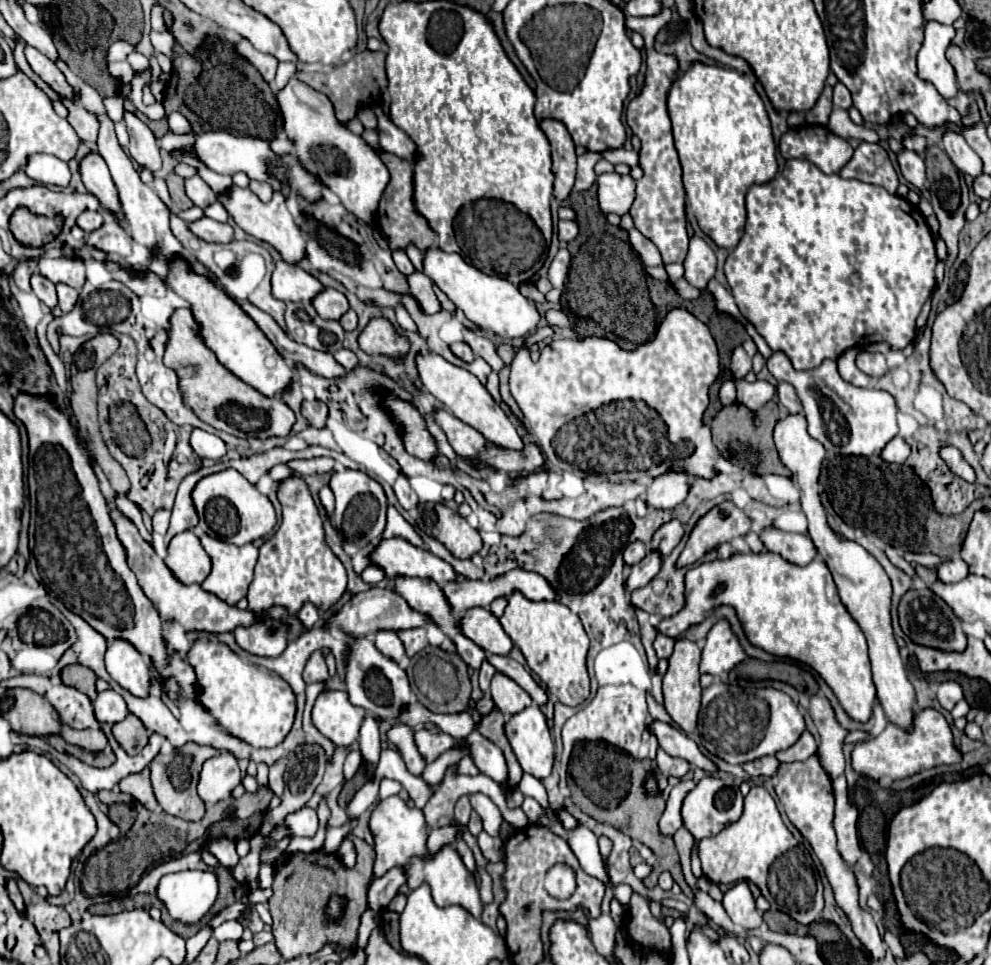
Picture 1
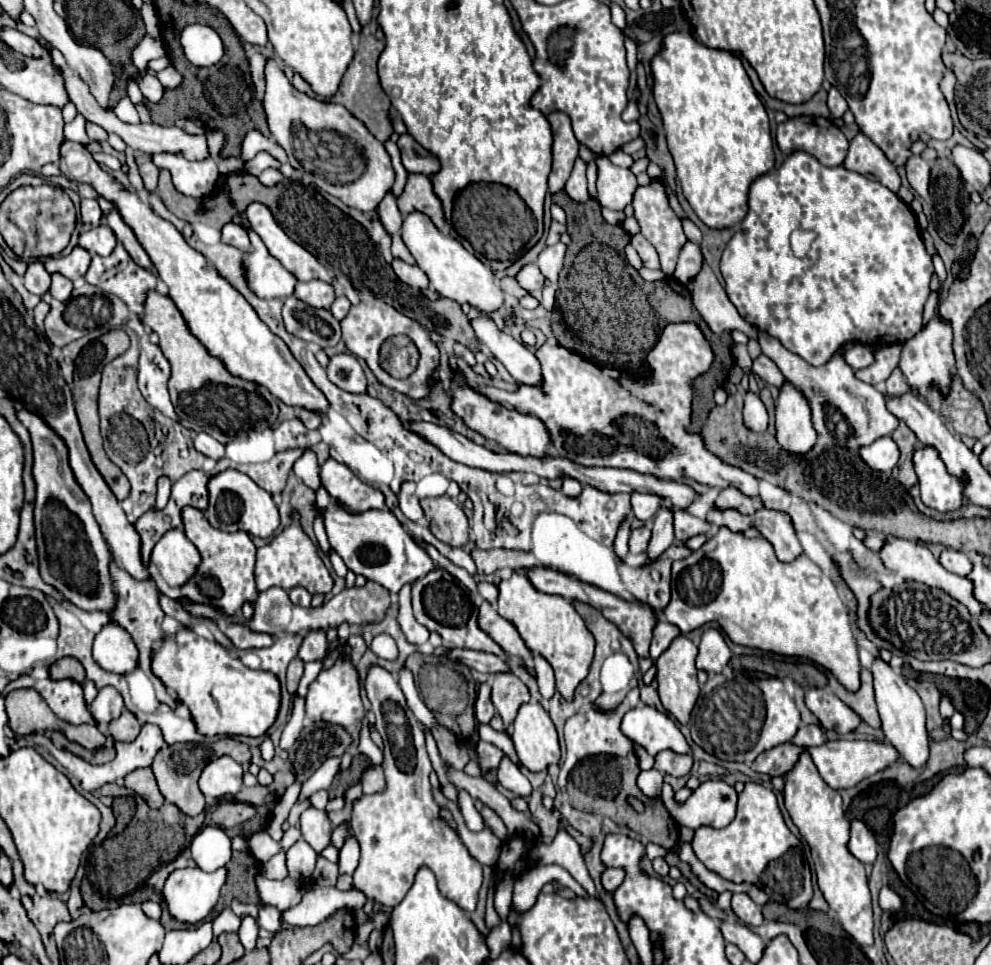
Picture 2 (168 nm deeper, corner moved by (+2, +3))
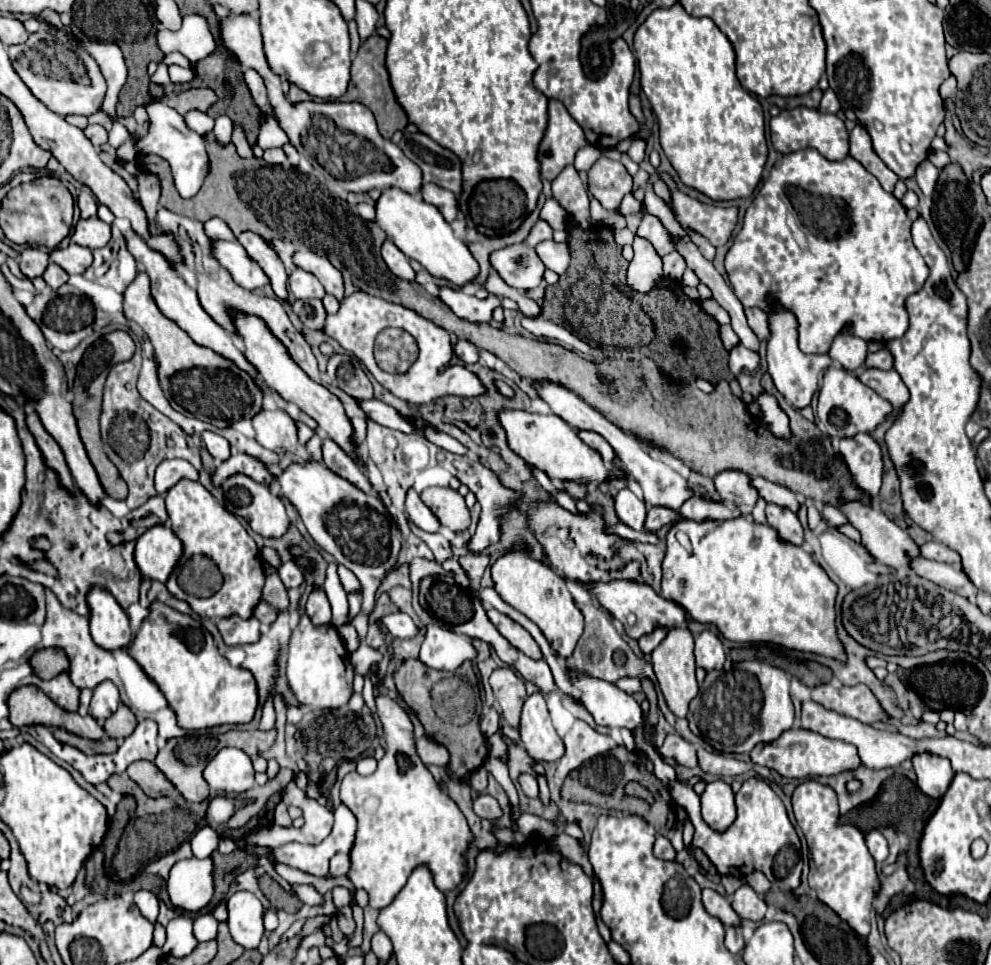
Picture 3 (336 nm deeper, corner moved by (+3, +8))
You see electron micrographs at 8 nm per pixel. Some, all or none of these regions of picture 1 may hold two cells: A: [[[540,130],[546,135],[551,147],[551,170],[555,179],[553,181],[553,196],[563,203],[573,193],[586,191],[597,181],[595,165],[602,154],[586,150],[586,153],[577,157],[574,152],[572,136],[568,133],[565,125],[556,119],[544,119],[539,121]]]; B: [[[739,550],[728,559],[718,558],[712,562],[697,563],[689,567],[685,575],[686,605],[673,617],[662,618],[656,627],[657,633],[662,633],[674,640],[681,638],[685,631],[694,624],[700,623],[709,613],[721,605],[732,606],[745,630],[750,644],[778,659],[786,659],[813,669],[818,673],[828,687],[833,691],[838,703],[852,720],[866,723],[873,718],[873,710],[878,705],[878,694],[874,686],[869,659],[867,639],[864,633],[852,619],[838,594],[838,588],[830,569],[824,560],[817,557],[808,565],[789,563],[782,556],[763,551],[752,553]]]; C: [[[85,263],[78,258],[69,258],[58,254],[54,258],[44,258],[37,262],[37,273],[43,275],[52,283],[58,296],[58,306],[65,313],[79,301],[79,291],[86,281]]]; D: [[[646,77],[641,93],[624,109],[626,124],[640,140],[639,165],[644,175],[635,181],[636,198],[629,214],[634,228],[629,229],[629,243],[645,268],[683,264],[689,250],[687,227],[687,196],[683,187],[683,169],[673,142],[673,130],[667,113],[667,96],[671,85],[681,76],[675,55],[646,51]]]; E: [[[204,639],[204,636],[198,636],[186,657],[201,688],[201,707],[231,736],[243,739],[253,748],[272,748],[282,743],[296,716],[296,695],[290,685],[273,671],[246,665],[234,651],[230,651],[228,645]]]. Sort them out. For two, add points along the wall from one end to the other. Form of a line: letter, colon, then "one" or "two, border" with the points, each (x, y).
A: two, border (577, 157), (572, 188), (574, 192)
B: one
C: two, border (55, 285), (61, 282), (79, 290)
D: two, border (634, 228), (637, 228), (655, 246), (660, 253), (663, 265)
E: one

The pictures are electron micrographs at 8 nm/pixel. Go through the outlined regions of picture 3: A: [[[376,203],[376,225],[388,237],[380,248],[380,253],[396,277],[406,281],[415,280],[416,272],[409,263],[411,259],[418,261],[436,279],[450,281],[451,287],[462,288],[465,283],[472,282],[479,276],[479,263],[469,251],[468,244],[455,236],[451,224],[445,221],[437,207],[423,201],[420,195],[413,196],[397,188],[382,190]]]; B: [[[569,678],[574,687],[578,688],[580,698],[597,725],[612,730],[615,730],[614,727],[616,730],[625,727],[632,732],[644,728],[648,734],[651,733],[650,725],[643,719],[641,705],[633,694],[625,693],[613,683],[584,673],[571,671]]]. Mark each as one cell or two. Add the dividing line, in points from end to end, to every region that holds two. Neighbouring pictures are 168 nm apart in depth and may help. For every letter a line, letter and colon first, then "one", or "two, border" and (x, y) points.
A: two, border (388, 237), (399, 249), (410, 259)
B: one

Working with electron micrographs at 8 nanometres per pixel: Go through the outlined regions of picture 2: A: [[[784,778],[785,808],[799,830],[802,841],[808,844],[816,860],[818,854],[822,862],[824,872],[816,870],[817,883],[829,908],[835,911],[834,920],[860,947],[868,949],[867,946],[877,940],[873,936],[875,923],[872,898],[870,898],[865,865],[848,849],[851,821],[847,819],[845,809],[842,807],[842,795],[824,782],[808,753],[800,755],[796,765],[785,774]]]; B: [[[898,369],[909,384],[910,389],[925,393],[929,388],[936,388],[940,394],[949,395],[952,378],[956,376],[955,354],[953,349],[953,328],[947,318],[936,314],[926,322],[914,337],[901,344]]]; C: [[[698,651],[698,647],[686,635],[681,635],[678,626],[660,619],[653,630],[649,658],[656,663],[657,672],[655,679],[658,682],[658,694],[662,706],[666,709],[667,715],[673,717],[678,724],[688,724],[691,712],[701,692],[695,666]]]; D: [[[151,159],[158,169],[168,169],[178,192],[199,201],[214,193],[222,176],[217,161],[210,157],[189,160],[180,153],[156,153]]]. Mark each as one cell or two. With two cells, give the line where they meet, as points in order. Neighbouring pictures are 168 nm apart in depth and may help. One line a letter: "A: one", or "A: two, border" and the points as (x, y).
A: one
B: one
C: two, border (681, 635), (678, 635), (659, 654), (655, 661)
D: one

